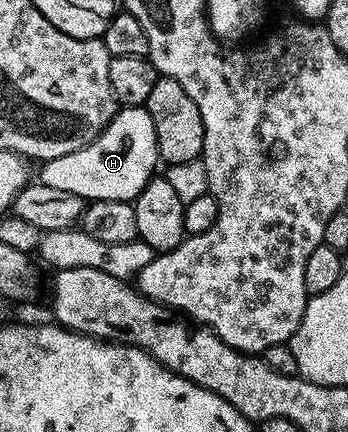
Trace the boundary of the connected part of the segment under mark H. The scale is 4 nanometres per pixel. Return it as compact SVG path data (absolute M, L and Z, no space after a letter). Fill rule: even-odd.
M125 106L117 109L112 122L89 146L83 146L78 152L66 152L66 156L47 159L38 174L38 181L46 184L46 188L58 188L61 192L74 192L86 200L122 200L132 202L146 188L146 184L157 173L158 140L154 132L154 124L150 120L150 112L144 106Z

